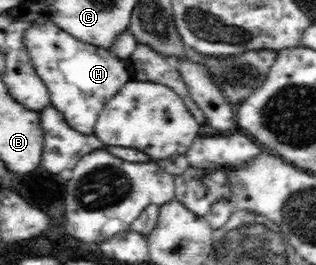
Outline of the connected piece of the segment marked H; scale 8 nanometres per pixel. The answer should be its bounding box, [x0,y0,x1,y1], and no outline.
[25,20,131,135]

